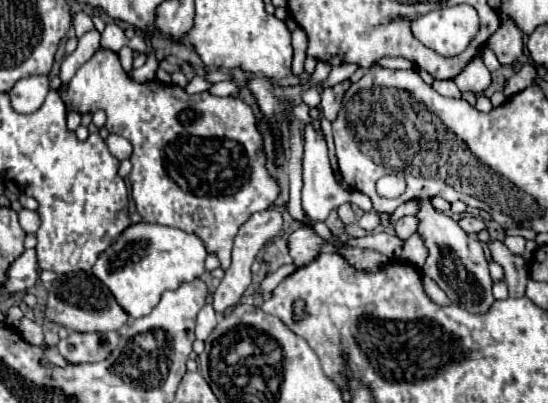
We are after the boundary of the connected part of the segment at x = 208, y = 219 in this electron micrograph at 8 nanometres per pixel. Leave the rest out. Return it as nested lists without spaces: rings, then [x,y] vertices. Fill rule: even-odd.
[[[99,48],[79,70],[77,74],[73,76],[73,80],[69,82],[69,88],[65,92],[59,92],[63,102],[65,104],[71,104],[77,112],[85,114],[85,112],[97,112],[97,110],[105,110],[107,112],[107,130],[109,134],[119,134],[123,138],[127,138],[131,144],[133,144],[133,154],[131,154],[131,162],[133,162],[133,170],[129,174],[129,180],[131,180],[131,194],[133,194],[133,200],[137,204],[137,212],[143,216],[145,222],[155,222],[155,224],[163,224],[163,226],[173,226],[173,228],[179,228],[183,232],[189,232],[189,234],[195,234],[199,236],[207,246],[209,246],[209,252],[215,254],[221,262],[221,268],[227,270],[229,264],[231,264],[231,246],[233,246],[233,238],[235,234],[239,232],[239,228],[249,220],[251,214],[255,212],[261,212],[261,210],[267,210],[271,208],[273,200],[277,198],[279,194],[279,186],[277,182],[267,174],[267,168],[265,168],[265,154],[263,154],[263,146],[261,146],[261,134],[257,130],[257,120],[255,120],[255,114],[251,110],[251,106],[247,106],[243,100],[235,98],[235,96],[227,96],[227,98],[217,98],[217,96],[211,96],[209,92],[201,92],[201,94],[195,94],[195,96],[189,96],[183,88],[179,86],[165,86],[165,84],[159,84],[159,82],[145,82],[145,84],[137,84],[133,82],[127,72],[121,68],[119,64],[119,58],[115,52],[111,50],[105,50],[105,48]]]

